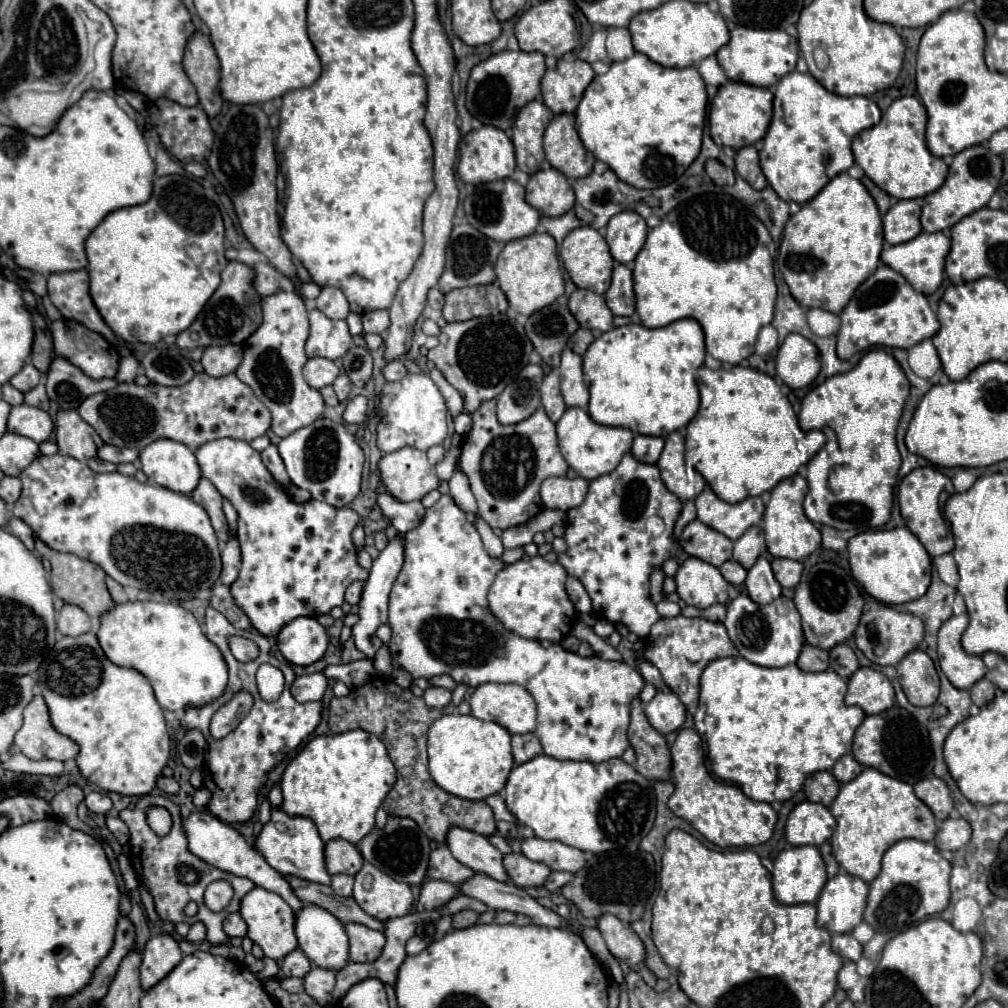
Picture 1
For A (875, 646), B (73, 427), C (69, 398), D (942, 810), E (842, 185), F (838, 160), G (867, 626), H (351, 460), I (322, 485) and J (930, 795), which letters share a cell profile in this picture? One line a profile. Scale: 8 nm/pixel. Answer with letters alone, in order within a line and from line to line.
A G
B
C
D J
E
F
H I

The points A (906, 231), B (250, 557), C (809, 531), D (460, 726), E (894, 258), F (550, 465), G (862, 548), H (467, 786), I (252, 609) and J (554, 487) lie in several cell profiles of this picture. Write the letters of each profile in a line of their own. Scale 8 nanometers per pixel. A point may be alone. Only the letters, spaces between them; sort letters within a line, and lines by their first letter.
A
B I
C
D H
E
F
G
J

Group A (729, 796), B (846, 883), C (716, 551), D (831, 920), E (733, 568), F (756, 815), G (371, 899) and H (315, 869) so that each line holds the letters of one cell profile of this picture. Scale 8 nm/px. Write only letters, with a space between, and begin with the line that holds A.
A F
B D
C
E
G
H

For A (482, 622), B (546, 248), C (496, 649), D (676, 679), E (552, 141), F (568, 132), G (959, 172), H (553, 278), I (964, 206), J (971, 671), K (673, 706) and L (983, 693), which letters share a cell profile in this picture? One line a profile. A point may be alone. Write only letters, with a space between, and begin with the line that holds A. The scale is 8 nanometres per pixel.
A C
B H
D
E F
G I
J
K
L

